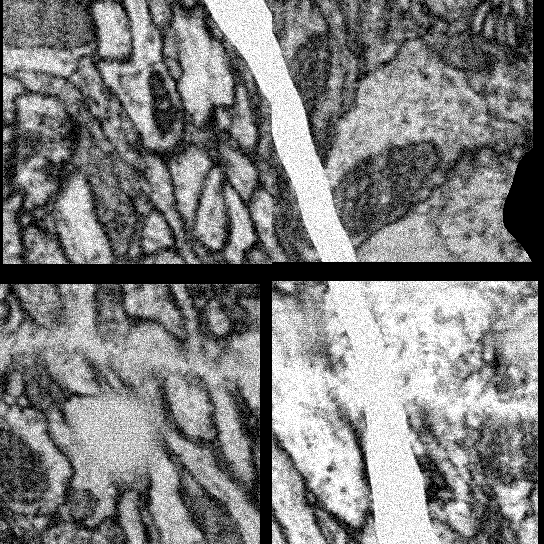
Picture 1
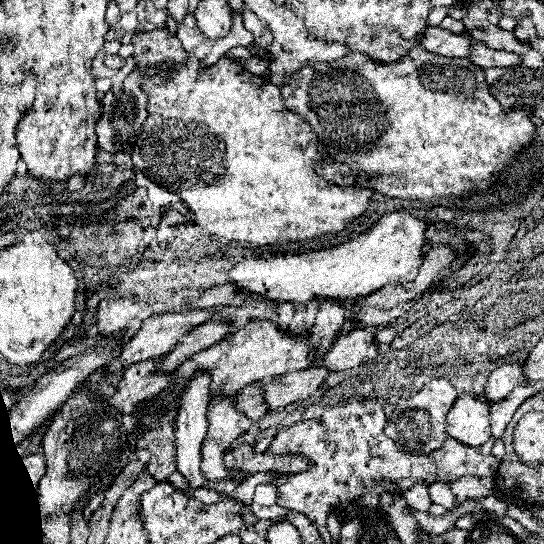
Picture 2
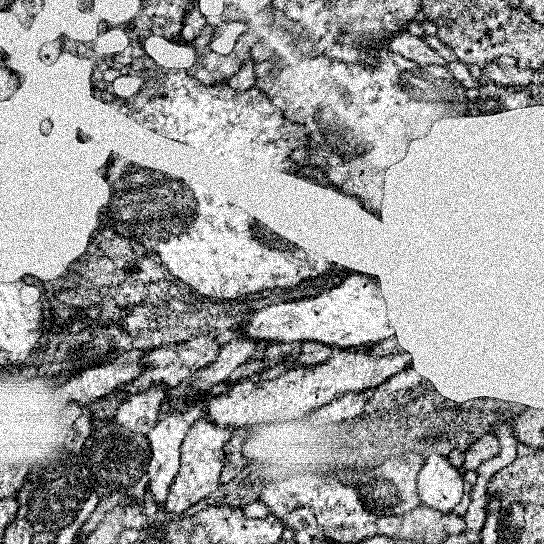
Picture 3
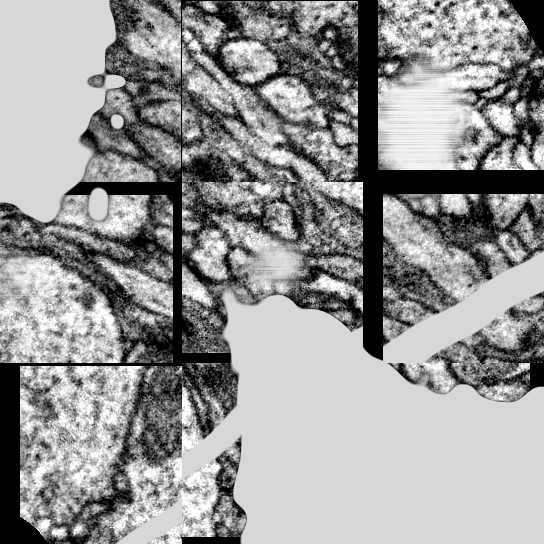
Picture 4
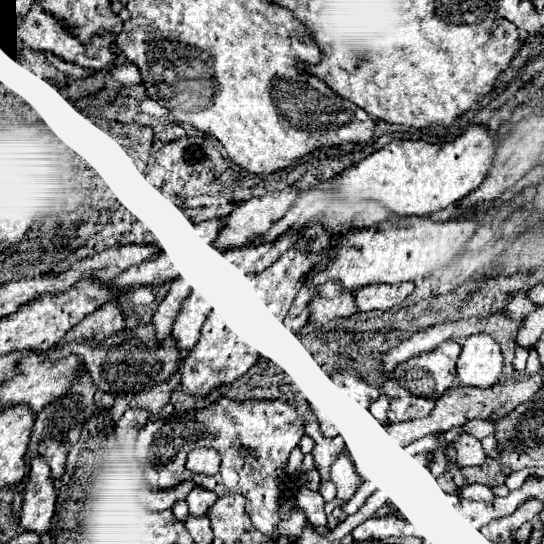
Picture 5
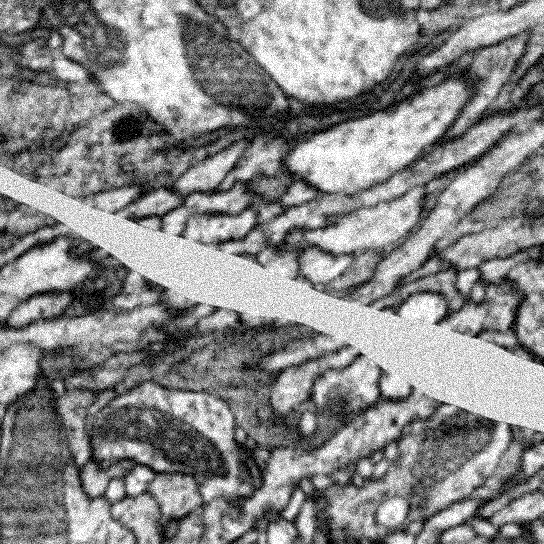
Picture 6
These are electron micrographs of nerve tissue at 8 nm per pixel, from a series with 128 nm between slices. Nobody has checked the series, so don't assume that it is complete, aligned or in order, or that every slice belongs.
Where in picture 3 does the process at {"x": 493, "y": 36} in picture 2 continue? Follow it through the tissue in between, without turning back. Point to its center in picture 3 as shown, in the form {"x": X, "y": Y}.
{"x": 504, "y": 74}

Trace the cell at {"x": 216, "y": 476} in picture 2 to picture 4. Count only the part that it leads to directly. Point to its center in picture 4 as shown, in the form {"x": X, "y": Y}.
{"x": 249, "y": 270}

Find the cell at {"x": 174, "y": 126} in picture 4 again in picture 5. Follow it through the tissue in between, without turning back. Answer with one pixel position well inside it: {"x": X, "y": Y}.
{"x": 411, "y": 247}

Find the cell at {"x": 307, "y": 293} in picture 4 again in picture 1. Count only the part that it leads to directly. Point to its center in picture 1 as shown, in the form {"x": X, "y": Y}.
{"x": 147, "y": 92}

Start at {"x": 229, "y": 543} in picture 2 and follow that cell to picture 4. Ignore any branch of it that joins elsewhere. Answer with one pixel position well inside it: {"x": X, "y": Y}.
{"x": 515, "y": 252}

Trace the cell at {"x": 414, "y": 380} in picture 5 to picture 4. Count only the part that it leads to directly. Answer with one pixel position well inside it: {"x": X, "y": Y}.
{"x": 290, "y": 98}

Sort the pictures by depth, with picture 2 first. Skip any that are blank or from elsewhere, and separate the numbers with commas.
2, 3, 5, 6, 1, 4

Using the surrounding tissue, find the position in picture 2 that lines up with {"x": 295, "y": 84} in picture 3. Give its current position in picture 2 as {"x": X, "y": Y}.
{"x": 286, "y": 59}

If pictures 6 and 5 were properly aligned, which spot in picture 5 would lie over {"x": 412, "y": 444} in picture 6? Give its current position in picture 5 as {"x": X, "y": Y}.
{"x": 500, "y": 416}

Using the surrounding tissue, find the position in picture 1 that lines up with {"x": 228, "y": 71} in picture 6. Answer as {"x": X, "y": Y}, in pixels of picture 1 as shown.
{"x": 361, "y": 205}

